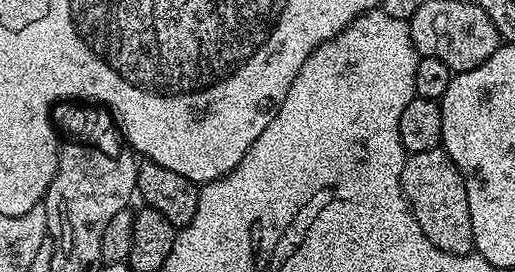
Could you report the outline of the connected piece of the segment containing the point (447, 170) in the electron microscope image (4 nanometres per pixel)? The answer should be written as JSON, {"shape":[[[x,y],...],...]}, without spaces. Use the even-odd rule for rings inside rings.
{"shape":[[[440,147],[414,151],[405,158],[400,174],[404,200],[414,213],[414,221],[422,225],[422,233],[435,247],[451,255],[467,255],[473,250],[470,225],[470,201],[466,201],[466,185],[450,157]]]}

